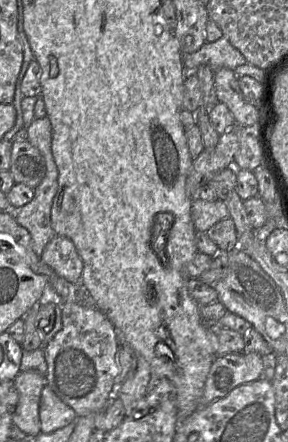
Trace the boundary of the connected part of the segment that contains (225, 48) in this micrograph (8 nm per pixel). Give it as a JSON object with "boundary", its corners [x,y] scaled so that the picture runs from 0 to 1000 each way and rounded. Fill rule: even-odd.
{"boundary":[[[781,79],[743,95],[712,95],[677,118],[635,122],[642,156],[677,165],[694,147],[722,147],[747,163],[764,154],[813,158],[823,149],[854,143],[854,131],[806,104]]]}

